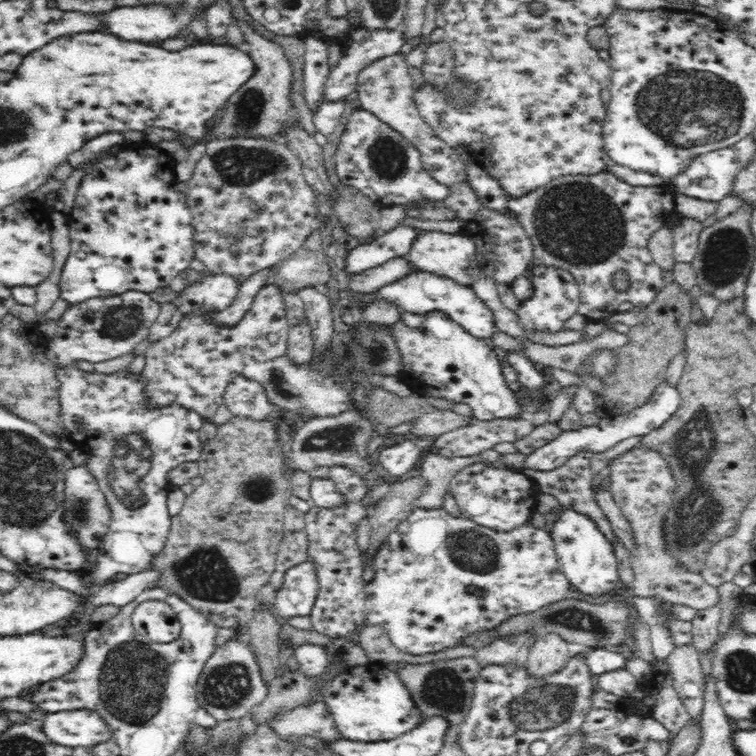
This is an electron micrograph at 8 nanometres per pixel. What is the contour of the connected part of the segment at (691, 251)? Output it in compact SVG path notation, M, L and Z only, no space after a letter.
M681 217L681 222L673 229L674 260L676 263L691 263L697 253L699 235L703 227L701 222L692 218Z

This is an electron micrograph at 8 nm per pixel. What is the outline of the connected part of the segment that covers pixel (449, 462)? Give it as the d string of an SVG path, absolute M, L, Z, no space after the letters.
M494 450L478 453L465 457L454 456L446 458L441 454L433 452L424 454L421 458L420 472L421 476L428 482L428 488L417 498L416 505L418 508L430 510L430 508L443 508L444 496L449 493L450 479L458 474L459 470L486 461L501 462L501 454Z

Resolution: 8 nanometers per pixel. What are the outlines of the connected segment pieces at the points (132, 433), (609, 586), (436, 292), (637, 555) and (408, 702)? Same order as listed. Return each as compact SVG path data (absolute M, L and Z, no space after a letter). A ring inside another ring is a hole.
M55 366L58 376L59 420L64 423L66 436L76 448L88 455L86 466L96 481L111 510L111 522L103 541L96 549L94 568L87 574L90 587L94 584L110 583L117 574L138 574L152 568L153 558L164 548L170 527L171 514L168 514L166 492L172 484L167 482L167 472L183 462L194 462L200 458L204 444L200 442L200 427L206 420L197 412L188 410L179 404L168 404L158 408L148 408L143 396L145 381L142 374L129 374L127 370L116 374L89 374L75 366ZM144 488L158 488L162 504L146 504Z
M561 507L560 517L549 533L554 541L559 568L572 588L584 595L604 596L621 587L613 543L598 530L589 516Z
M414 270L414 272L407 274L400 280L386 284L386 286L378 288L378 290L374 290L370 294L352 293L357 300L359 299L362 312L369 311L369 307L375 300L384 299L398 306L401 312L414 314L424 314L432 311L444 312L455 323L458 323L472 336L478 338L489 340L498 332L492 311L478 298L472 287L454 282L451 278L444 278L444 276L434 276L432 273Z
M636 445L628 452L608 462L610 492L624 517L628 519L634 535L634 547L630 550L635 580L629 593L642 598L660 598L672 606L683 605L697 612L720 605L718 589L705 583L700 573L692 573L666 551L663 526L664 515L673 506L675 478L671 467L662 455L651 448Z
M370 662L348 667L328 682L328 688L324 688L323 702L328 706L342 738L367 743L389 741L422 722L420 710L412 701L410 691L402 679L386 668L385 665Z

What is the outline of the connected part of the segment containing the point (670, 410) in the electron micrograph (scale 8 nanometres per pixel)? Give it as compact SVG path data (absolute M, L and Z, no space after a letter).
M663 381L655 388L649 400L641 407L635 408L626 414L609 415L594 426L581 426L578 429L563 431L557 438L529 454L525 460L525 465L532 470L548 472L560 468L574 455L583 450L589 450L593 453L606 452L608 448L616 446L618 442L622 442L626 438L644 436L650 434L652 430L660 428L677 411L680 402L681 398L678 389L667 381Z

